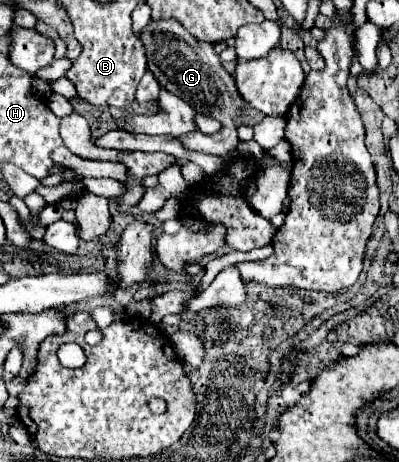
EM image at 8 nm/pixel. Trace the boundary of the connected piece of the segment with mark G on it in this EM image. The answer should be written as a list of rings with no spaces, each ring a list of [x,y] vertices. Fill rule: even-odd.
[[[150,20],[140,30],[140,42],[146,50],[148,68],[156,76],[162,88],[168,92],[174,92],[176,96],[184,98],[194,110],[202,114],[210,114],[222,122],[222,128],[216,134],[206,135],[200,131],[180,137],[180,142],[186,150],[212,154],[212,156],[226,156],[230,148],[236,148],[240,142],[236,136],[236,124],[234,120],[242,116],[242,98],[236,90],[234,78],[222,68],[218,54],[214,52],[214,46],[202,40],[196,40],[178,20]]]

